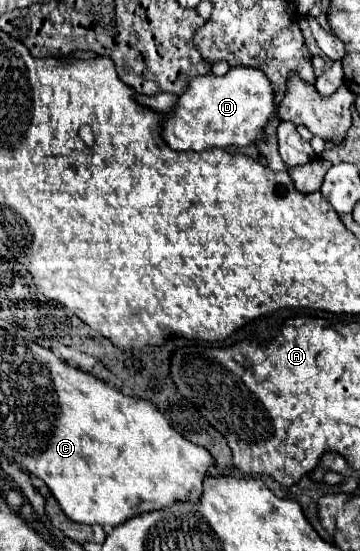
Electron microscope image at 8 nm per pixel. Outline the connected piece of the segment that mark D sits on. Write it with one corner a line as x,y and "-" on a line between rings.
231,67
223,77
215,75
203,75
193,77
187,85
187,89
179,95
179,101
171,113
167,113
161,121
161,137
173,151
203,151
211,147
227,149
227,147
247,147
255,143
271,119
271,115
277,113
277,107
273,103
275,95
273,89
259,69
247,69
247,67

